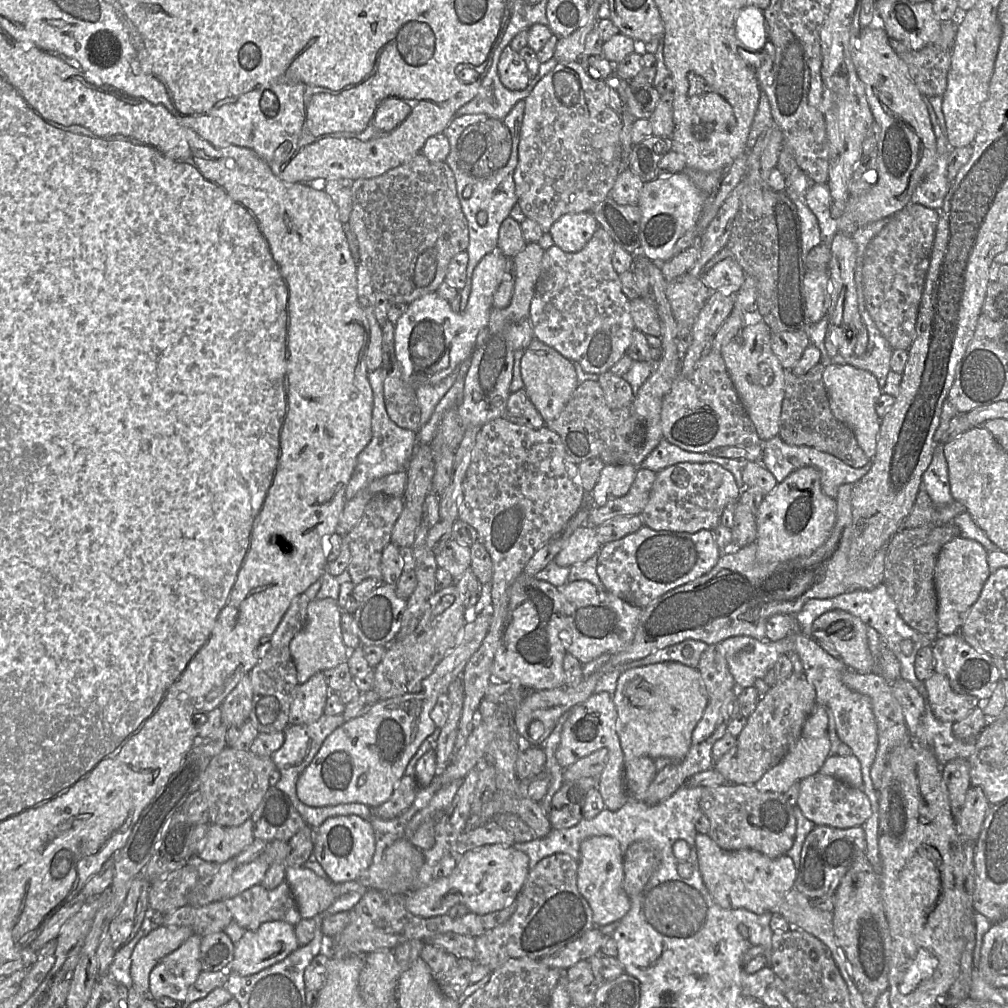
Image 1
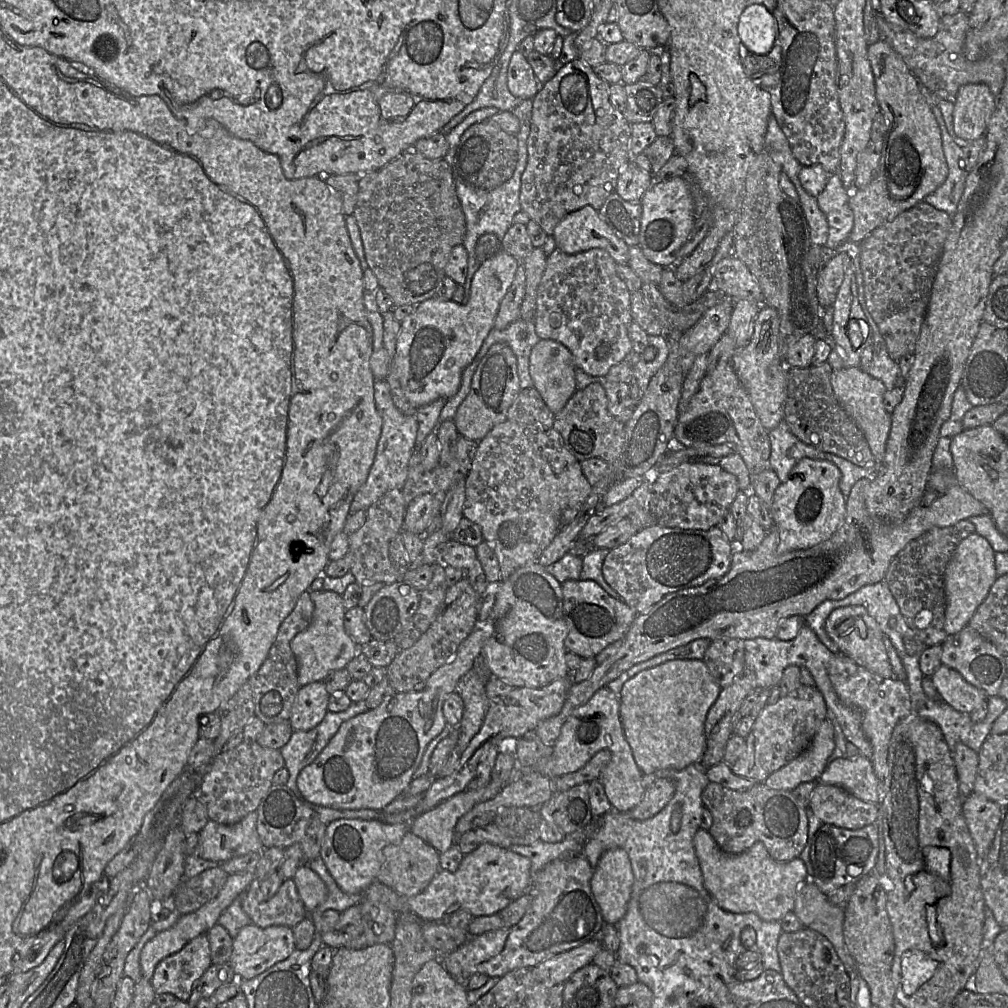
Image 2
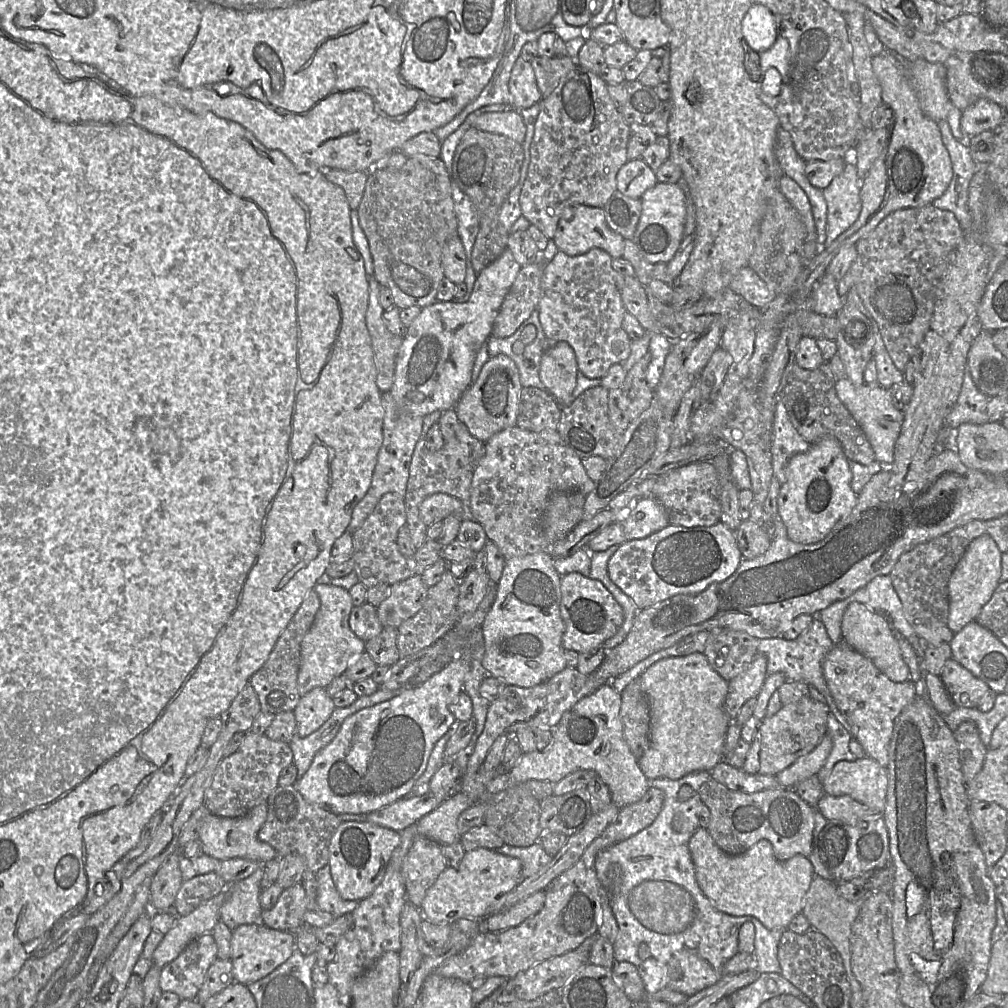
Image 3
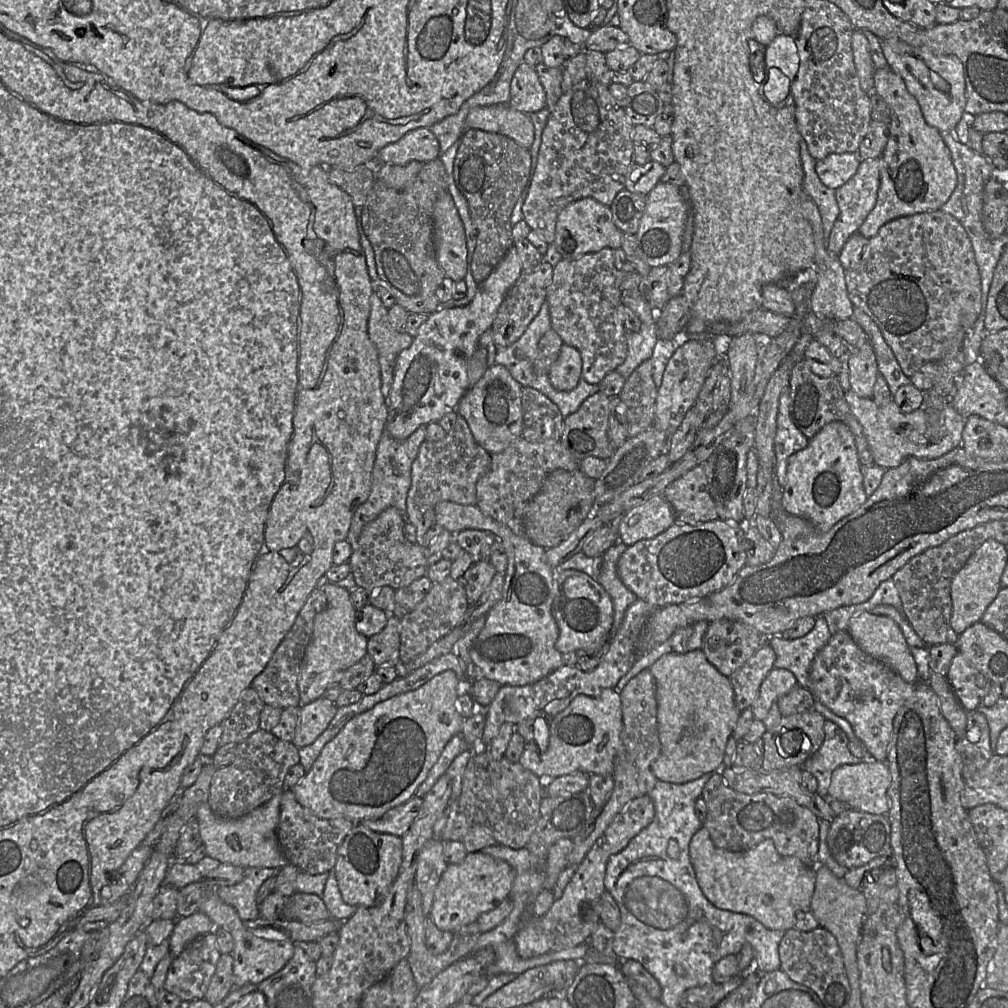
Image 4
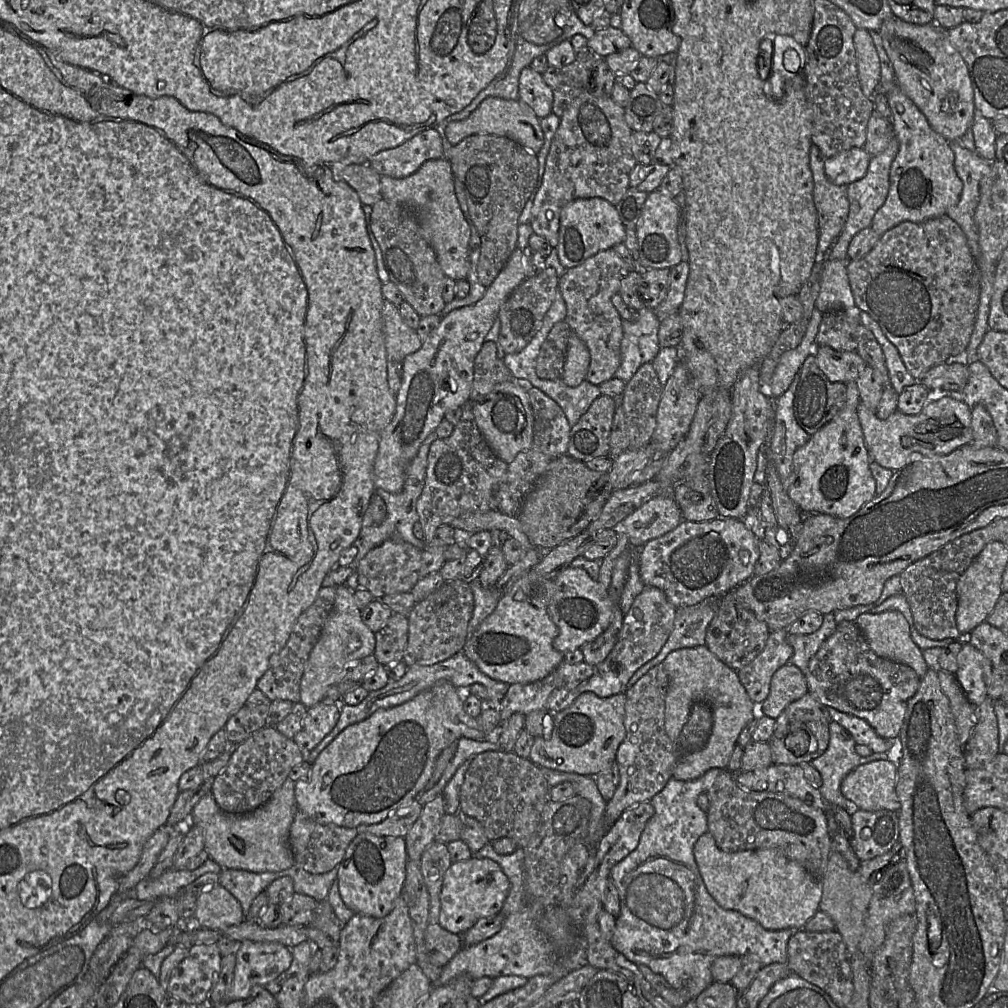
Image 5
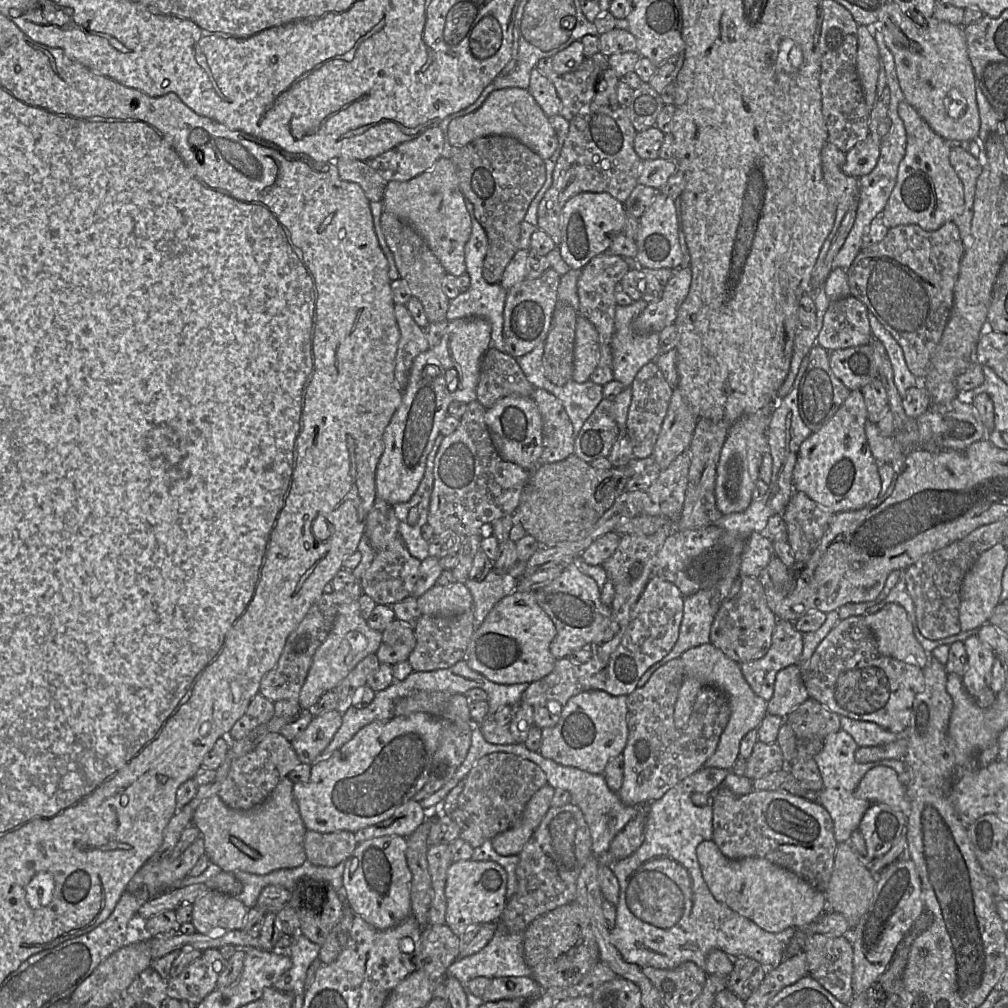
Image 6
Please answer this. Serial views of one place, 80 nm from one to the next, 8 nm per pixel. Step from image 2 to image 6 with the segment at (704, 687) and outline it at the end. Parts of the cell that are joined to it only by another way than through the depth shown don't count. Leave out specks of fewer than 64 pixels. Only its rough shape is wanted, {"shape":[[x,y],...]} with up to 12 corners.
{"shape":[[711,643],[679,658],[674,725],[687,725],[702,687],[729,700],[730,718],[704,767],[730,771],[741,740],[767,715],[740,664]]}

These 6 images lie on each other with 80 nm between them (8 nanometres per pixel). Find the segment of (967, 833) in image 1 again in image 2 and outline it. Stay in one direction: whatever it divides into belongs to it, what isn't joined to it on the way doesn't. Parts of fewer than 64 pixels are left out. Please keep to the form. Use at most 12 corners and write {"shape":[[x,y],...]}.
{"shape":[[970,793],[962,814],[979,858],[989,851],[1001,806]]}

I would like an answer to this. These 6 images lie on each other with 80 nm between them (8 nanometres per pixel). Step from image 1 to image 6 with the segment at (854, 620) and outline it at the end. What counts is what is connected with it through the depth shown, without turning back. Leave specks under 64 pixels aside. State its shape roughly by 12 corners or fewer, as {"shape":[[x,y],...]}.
{"shape":[[888,604],[864,620],[882,655],[925,668],[907,612]]}

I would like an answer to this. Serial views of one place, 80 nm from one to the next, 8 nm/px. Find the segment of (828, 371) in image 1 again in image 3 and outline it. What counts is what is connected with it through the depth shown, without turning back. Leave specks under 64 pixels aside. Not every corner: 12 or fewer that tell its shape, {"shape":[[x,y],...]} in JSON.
{"shape":[[837,380],[840,401],[889,470],[903,423],[890,392]]}

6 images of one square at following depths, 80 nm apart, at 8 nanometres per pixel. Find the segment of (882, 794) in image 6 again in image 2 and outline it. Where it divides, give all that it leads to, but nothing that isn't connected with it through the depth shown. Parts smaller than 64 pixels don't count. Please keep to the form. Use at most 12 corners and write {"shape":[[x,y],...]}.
{"shape":[[864,755],[836,758],[819,781],[877,804],[880,780]]}

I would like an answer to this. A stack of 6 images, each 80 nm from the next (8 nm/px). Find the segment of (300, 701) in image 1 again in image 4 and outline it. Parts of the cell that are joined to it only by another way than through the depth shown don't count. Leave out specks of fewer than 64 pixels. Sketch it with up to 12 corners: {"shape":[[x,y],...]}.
{"shape":[[323,697],[299,707],[292,742],[302,748],[326,730],[338,707]]}

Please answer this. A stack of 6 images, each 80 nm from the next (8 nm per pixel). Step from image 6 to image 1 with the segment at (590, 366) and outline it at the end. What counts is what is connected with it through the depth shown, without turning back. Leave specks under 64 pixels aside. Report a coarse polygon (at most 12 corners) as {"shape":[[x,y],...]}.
{"shape":[[535,338],[524,351],[524,389],[546,423],[579,385],[573,363]]}

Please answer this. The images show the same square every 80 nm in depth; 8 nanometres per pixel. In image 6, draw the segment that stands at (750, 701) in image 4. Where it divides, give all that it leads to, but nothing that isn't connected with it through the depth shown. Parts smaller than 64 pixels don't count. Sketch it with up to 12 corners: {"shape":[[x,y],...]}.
{"shape":[[778,620],[766,654],[741,663],[751,689],[765,701],[777,673],[798,665],[803,634]]}

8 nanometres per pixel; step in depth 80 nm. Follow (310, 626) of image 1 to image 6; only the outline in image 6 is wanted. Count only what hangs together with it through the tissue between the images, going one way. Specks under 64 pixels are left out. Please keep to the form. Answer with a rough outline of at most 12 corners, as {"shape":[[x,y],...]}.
{"shape":[[357,600],[342,604],[317,648],[300,691],[314,711],[382,632],[368,626]]}

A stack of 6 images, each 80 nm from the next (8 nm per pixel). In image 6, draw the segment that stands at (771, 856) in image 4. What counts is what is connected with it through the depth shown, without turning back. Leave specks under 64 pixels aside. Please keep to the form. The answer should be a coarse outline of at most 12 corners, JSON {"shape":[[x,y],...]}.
{"shape":[[696,854],[715,899],[765,931],[807,927],[824,893],[765,858]]}

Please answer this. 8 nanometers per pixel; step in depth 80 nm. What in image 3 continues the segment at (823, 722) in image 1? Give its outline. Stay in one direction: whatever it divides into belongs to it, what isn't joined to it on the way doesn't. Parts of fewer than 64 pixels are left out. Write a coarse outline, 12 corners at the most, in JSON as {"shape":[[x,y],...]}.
{"shape":[[826,734],[808,754],[775,775],[783,788],[817,776],[832,749]]}

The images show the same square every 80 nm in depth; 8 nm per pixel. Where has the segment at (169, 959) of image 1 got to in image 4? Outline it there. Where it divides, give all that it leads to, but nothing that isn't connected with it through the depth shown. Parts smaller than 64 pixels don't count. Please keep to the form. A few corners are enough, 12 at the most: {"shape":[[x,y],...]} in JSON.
{"shape":[[214,933],[173,959],[165,990],[204,999],[220,956]]}

